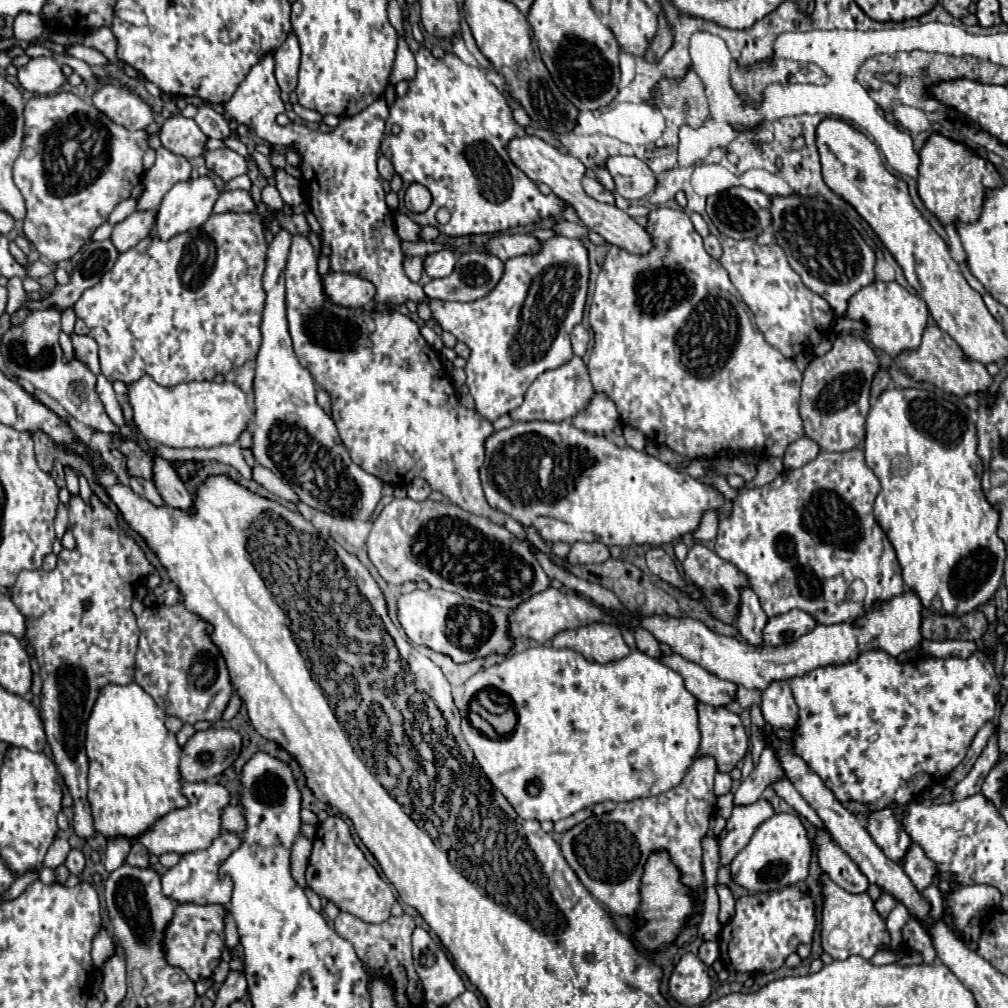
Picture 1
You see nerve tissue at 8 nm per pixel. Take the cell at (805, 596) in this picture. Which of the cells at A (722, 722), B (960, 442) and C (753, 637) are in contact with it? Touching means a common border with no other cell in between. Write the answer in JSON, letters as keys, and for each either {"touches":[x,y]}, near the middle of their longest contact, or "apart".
{"A":"apart","B":{"touches":[877,521]},"C":{"touches":[759,602]}}

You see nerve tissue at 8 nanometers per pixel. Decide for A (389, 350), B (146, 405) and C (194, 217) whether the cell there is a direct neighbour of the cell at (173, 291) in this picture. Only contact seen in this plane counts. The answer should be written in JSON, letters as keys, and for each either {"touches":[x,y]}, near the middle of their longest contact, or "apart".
{"A":{"touches":[300,234]},"B":{"touches":[168,385]},"C":{"touches":[181,232]}}

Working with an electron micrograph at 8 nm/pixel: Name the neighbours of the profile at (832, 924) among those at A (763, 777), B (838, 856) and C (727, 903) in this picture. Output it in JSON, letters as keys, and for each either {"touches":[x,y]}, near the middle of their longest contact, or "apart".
{"A":"apart","B":{"touches":[843,887]},"C":"apart"}

